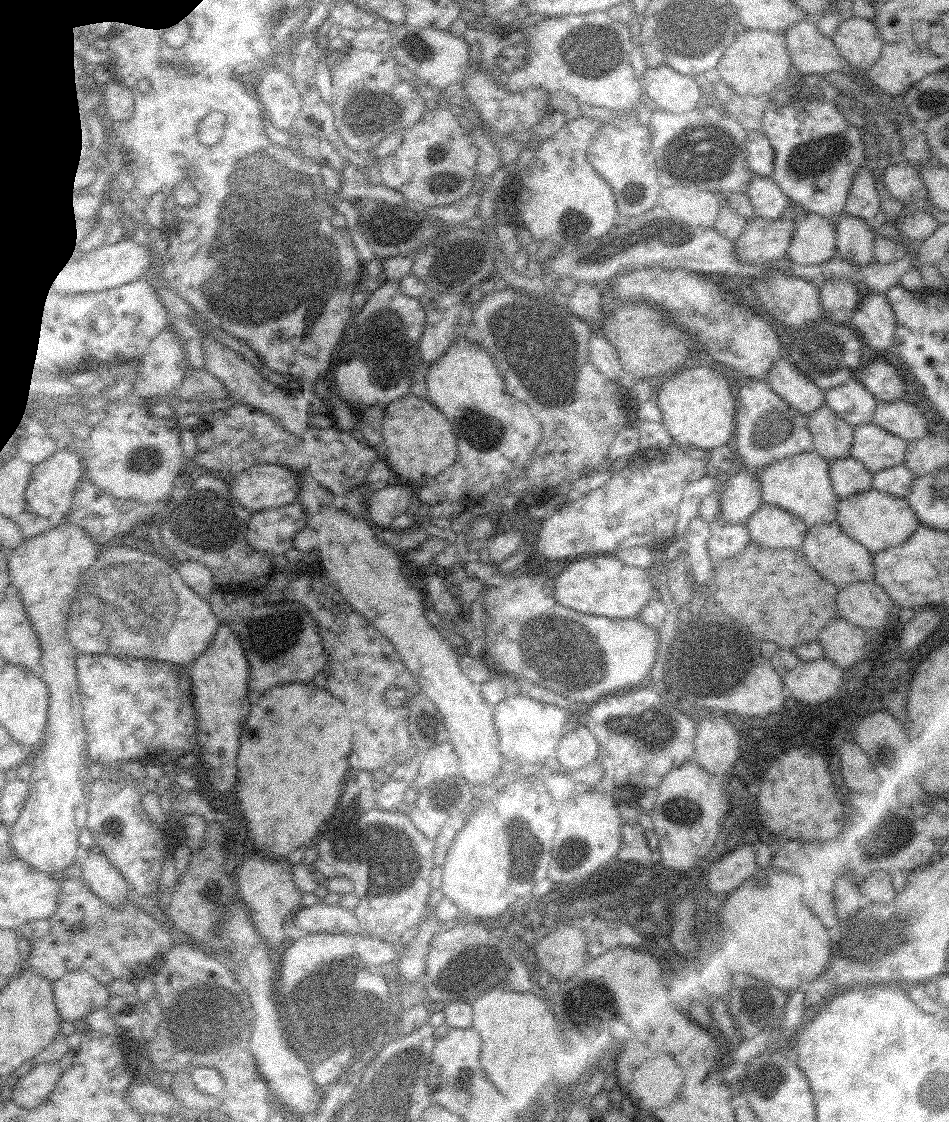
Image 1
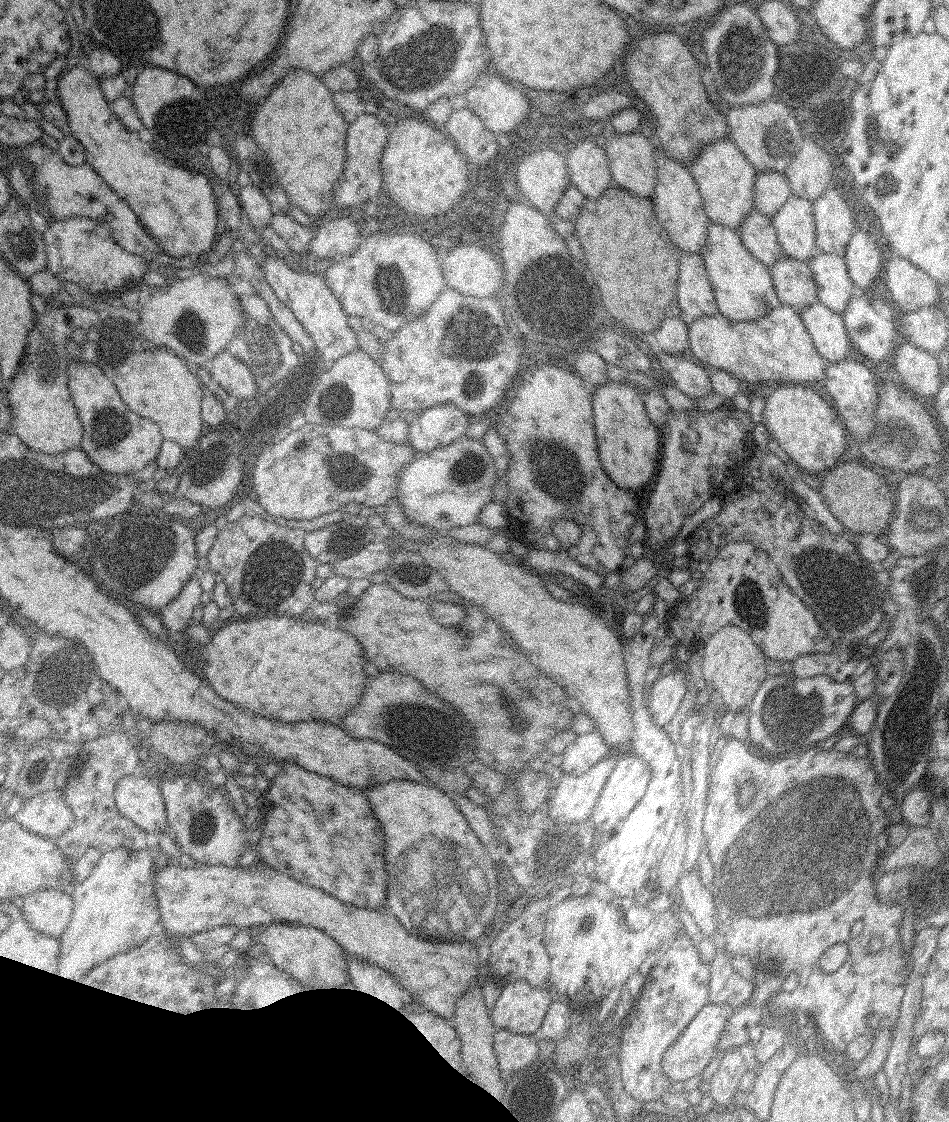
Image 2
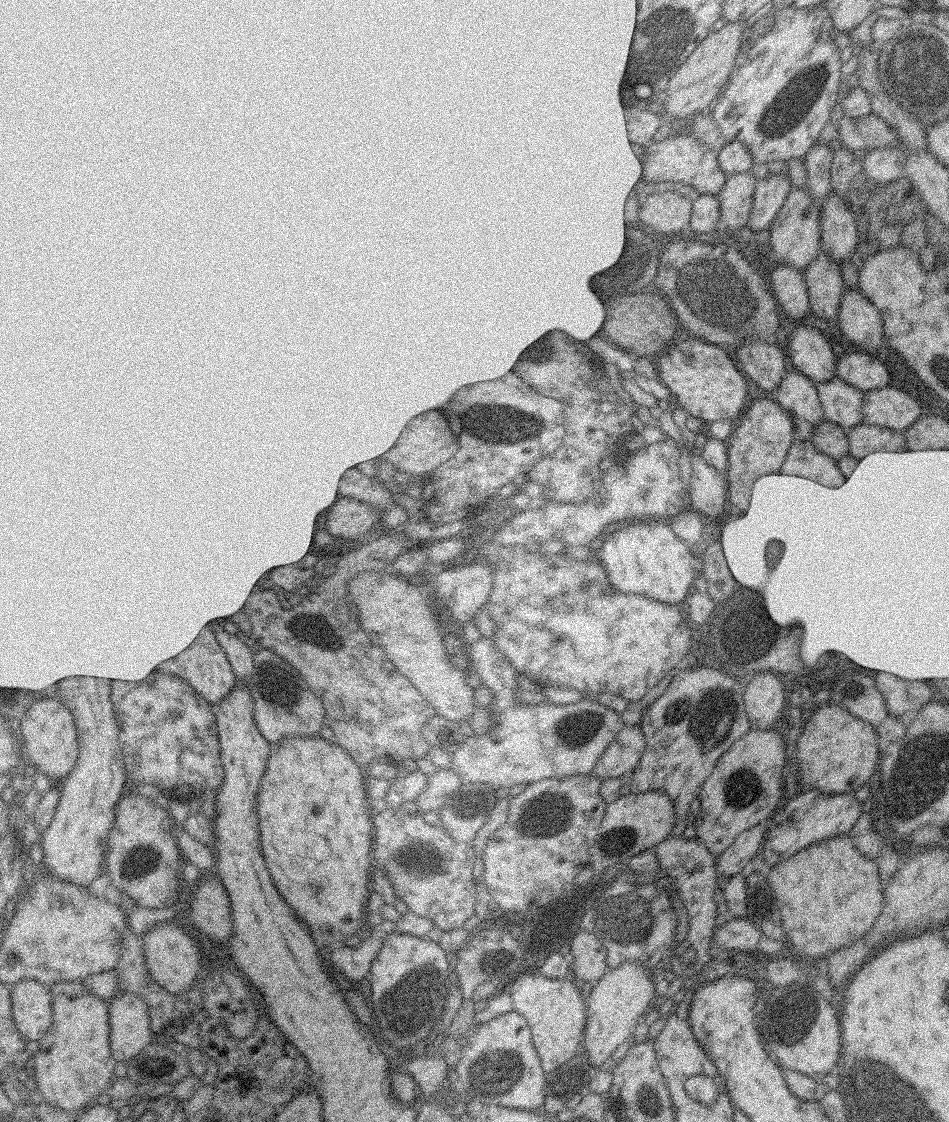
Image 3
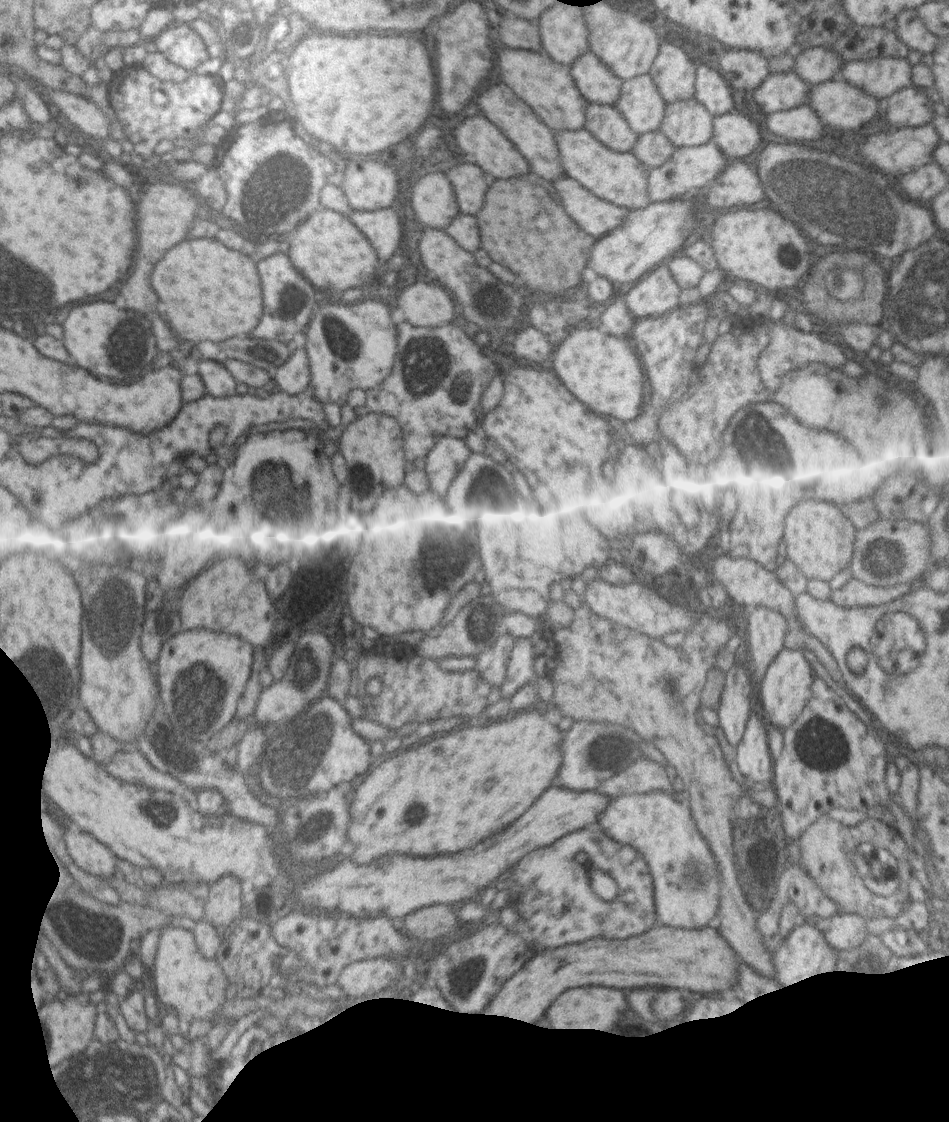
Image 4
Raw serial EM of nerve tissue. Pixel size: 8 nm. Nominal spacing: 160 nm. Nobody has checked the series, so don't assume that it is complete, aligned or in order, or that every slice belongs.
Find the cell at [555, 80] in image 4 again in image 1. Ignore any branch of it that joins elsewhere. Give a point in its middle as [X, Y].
[878, 521]

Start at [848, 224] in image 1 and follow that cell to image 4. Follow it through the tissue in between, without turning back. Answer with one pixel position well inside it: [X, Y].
[814, 65]

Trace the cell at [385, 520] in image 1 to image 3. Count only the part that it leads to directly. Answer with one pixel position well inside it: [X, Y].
[350, 519]

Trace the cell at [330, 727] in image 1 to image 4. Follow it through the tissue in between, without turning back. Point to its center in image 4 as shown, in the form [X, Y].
[451, 794]

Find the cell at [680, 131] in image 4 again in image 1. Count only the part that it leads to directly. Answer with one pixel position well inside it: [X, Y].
[852, 402]

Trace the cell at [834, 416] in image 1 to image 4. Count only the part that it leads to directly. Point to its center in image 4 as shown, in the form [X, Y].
[653, 149]

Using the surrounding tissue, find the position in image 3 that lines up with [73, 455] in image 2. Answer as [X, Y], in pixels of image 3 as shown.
[476, 1102]

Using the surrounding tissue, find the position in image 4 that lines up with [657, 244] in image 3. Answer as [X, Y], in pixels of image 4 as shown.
[924, 238]

